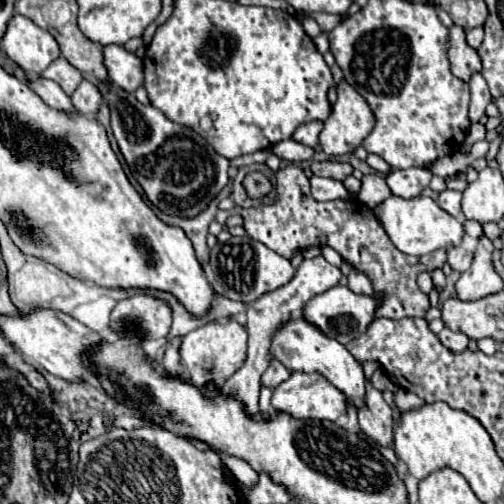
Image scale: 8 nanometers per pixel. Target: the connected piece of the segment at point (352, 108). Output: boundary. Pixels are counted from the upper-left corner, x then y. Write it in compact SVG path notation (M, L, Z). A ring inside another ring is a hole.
M339 82L335 88L337 102L333 104L329 118L323 122L323 150L331 156L353 152L375 124L371 108L351 84Z

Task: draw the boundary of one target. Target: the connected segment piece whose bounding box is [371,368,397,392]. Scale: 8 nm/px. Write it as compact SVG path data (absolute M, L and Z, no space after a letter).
M375 370L375 374L371 376L371 382L373 382L373 386L375 388L379 388L379 390L391 390L391 392L395 392L397 390L397 386L391 382L391 378L385 374L385 370Z

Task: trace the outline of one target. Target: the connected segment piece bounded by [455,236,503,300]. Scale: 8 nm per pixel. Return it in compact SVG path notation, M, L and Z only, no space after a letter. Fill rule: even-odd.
M481 236L477 240L471 268L463 272L455 284L459 300L479 300L503 290L503 280L493 268L491 252L493 252L491 240L487 236Z

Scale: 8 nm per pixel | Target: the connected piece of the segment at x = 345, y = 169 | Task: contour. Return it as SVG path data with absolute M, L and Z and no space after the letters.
M311 162L311 172L343 182L353 172L353 166L347 162Z

